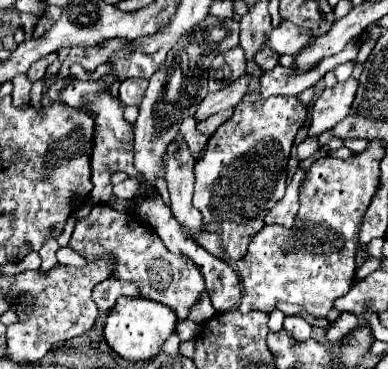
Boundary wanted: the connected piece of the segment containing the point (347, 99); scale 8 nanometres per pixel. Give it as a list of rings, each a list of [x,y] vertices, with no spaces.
[[[349,79],[347,83],[337,83],[333,89],[325,89],[313,101],[307,137],[317,137],[321,135],[321,131],[333,129],[343,117],[347,117],[355,91],[357,91],[355,79]]]

